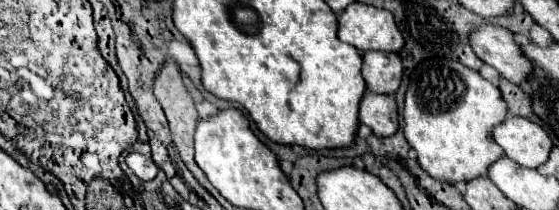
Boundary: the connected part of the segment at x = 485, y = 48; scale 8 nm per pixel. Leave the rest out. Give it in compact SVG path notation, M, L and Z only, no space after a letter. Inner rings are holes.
M482 25L482 29L470 35L470 43L478 57L498 69L504 79L516 85L530 79L532 63L522 53L512 31L498 25Z

